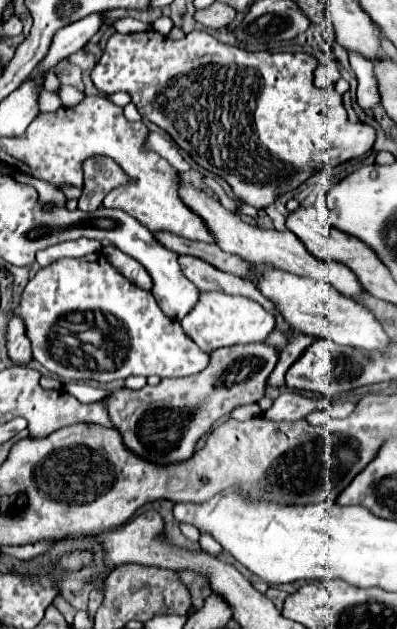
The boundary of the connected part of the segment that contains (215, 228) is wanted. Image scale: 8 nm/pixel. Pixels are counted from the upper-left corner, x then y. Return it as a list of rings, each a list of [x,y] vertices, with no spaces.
[[[179,179],[179,197],[183,199],[183,203],[193,213],[197,213],[203,219],[209,233],[213,233],[213,243],[219,245],[223,251],[239,255],[241,259],[245,259],[249,263],[255,263],[255,261],[257,263],[269,263],[269,265],[273,265],[277,269],[283,269],[283,271],[289,271],[289,273],[295,273],[295,275],[301,275],[301,277],[313,277],[313,279],[325,281],[325,283],[333,285],[339,293],[343,293],[347,297],[355,297],[357,293],[363,291],[357,277],[351,273],[351,269],[347,269],[341,263],[319,261],[317,257],[307,253],[303,243],[291,231],[265,231],[265,229],[259,229],[257,225],[247,223],[239,215],[227,211],[219,203],[219,199],[215,199],[213,195],[205,193],[203,189],[193,187],[191,183],[183,183],[181,179]]]

